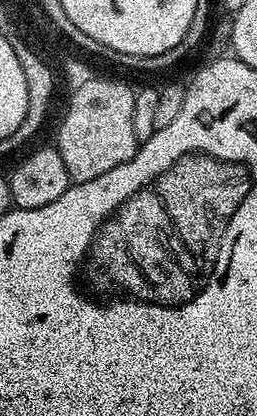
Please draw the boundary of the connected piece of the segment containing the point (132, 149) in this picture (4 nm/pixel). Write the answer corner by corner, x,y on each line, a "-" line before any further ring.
109,77
104,83
90,83
78,92
65,127
56,135
56,150
68,169
68,177
74,183
92,181
116,165
124,165
138,152
140,141
136,129
132,129
132,105
135,88
126,83
117,83

